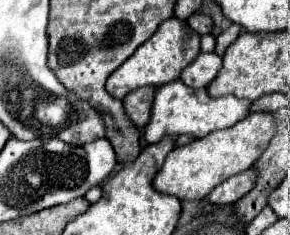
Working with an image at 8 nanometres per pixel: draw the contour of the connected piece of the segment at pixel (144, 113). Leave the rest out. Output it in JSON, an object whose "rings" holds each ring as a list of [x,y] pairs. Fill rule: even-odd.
{"rings":[[[139,87],[139,89],[131,91],[129,95],[125,95],[125,99],[123,99],[125,115],[131,119],[131,123],[137,129],[143,129],[149,123],[153,95],[155,95],[155,87]]]}

